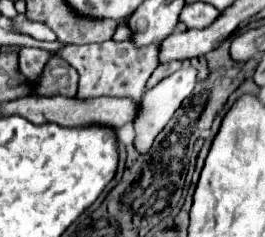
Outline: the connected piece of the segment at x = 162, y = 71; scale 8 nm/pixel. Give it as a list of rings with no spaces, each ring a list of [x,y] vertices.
[[[170,60],[168,64],[160,64],[154,72],[152,72],[152,76],[148,78],[148,84],[146,84],[146,88],[150,90],[152,86],[156,86],[162,78],[166,78],[166,76],[170,76],[170,74],[174,74],[176,70],[180,70],[182,66],[186,64],[186,60]]]

